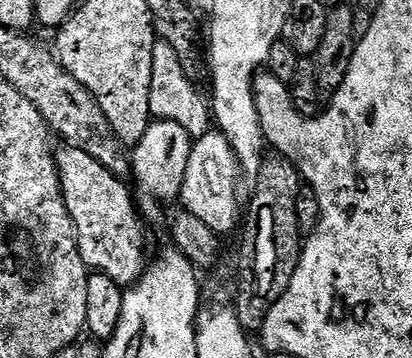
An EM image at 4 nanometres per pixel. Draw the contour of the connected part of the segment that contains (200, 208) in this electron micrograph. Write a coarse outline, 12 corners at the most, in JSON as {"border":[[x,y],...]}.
{"border":[[216,129],[193,142],[181,206],[227,236],[239,163]]}

